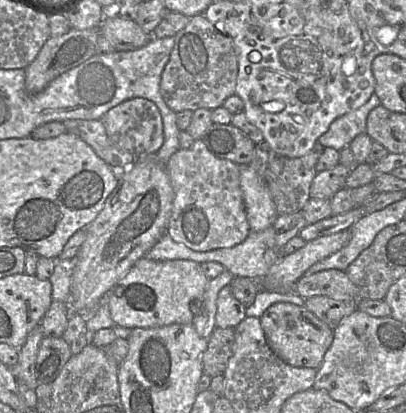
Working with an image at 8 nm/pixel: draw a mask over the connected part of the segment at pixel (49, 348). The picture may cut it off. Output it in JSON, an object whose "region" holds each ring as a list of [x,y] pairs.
{"region":[[[44,337],[40,342],[35,366],[38,385],[52,383],[72,355],[63,337]]]}

